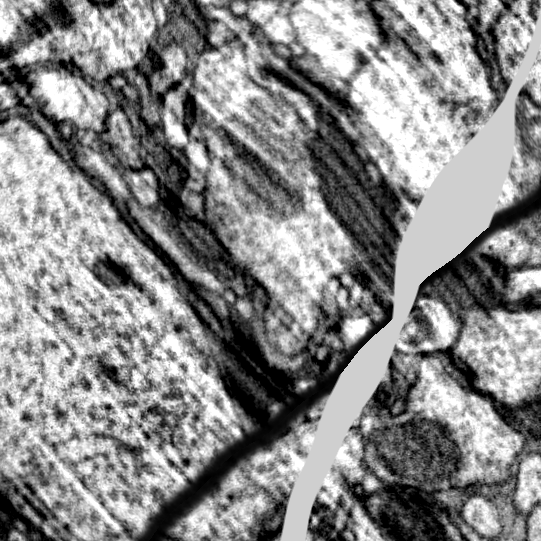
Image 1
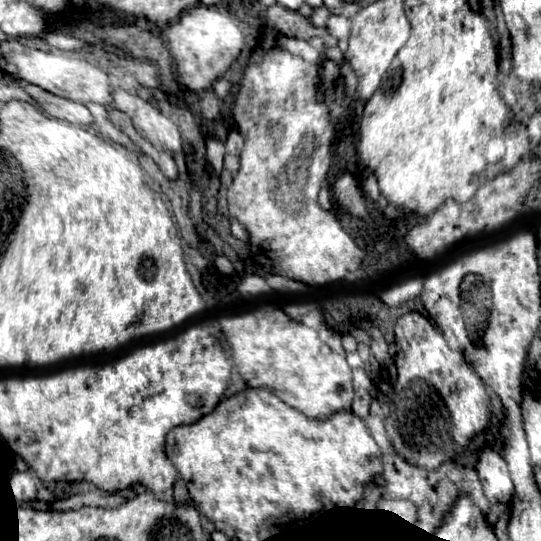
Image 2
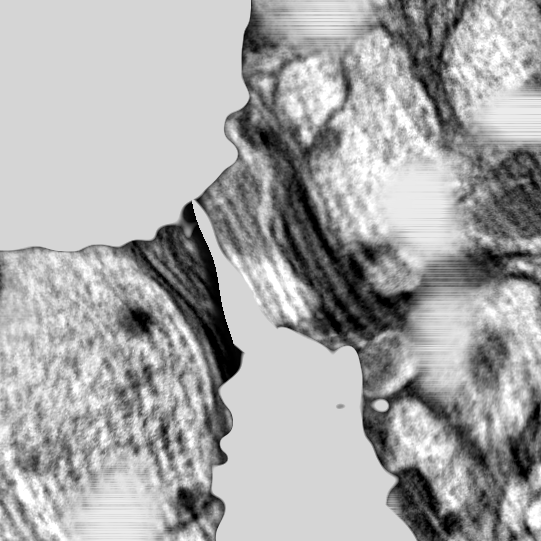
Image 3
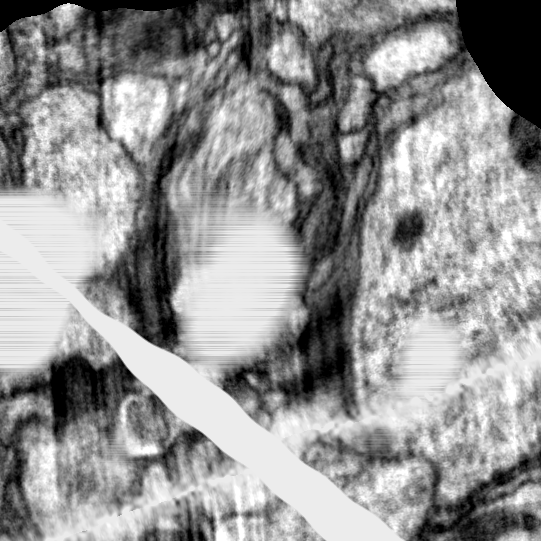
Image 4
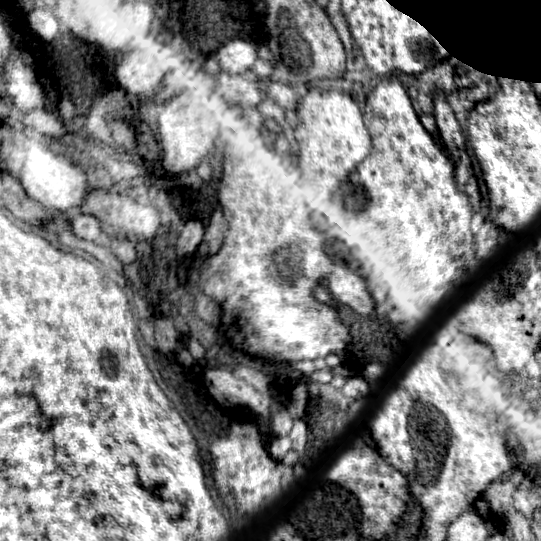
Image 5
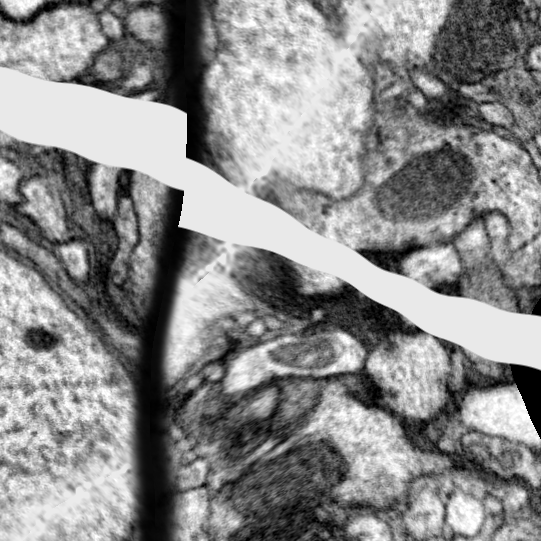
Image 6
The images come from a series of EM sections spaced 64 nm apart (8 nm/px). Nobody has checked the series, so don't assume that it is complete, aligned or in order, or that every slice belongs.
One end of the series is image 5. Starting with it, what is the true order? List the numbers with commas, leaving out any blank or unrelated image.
5, 2, 3, 4, 1, 6

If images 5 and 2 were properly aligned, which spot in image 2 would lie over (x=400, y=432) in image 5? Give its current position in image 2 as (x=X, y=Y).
(x=452, y=308)

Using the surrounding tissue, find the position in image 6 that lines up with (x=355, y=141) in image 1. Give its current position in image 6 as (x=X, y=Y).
(x=211, y=149)

